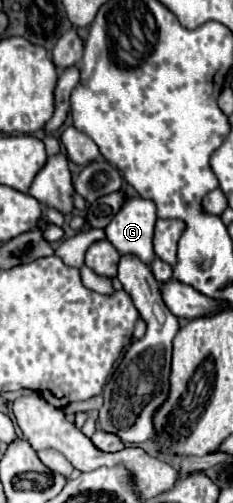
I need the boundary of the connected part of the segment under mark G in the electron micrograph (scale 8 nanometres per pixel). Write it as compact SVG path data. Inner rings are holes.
M131 197L125 201L121 213L105 227L107 239L121 255L135 255L145 265L155 259L153 251L153 229L157 211L153 201Z

